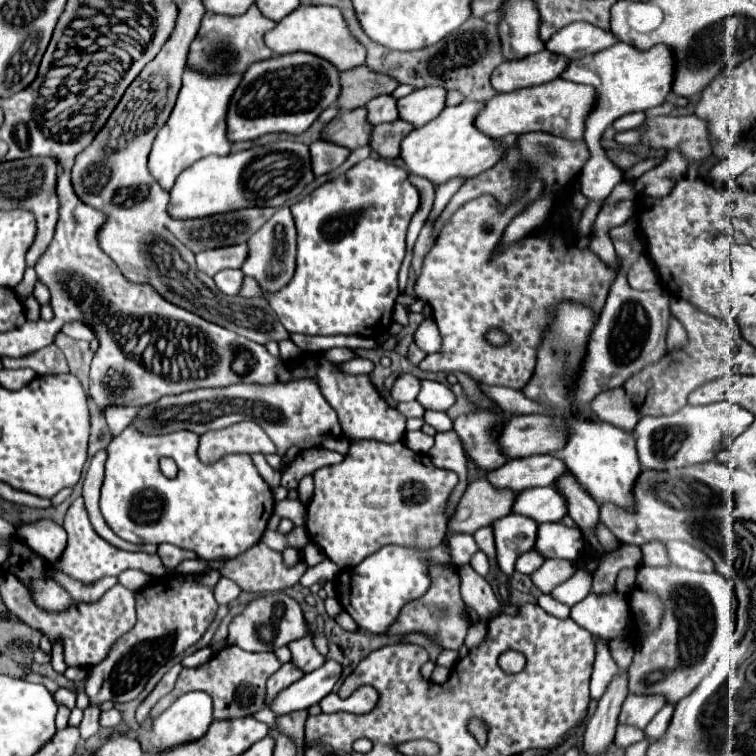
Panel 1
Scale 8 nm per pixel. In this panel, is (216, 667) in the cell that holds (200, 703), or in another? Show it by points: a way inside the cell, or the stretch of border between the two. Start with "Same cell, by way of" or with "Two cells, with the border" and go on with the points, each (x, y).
Two cells, with the border (151, 720), (160, 716), (177, 698), (192, 691), (206, 692), (211, 696), (214, 719)

